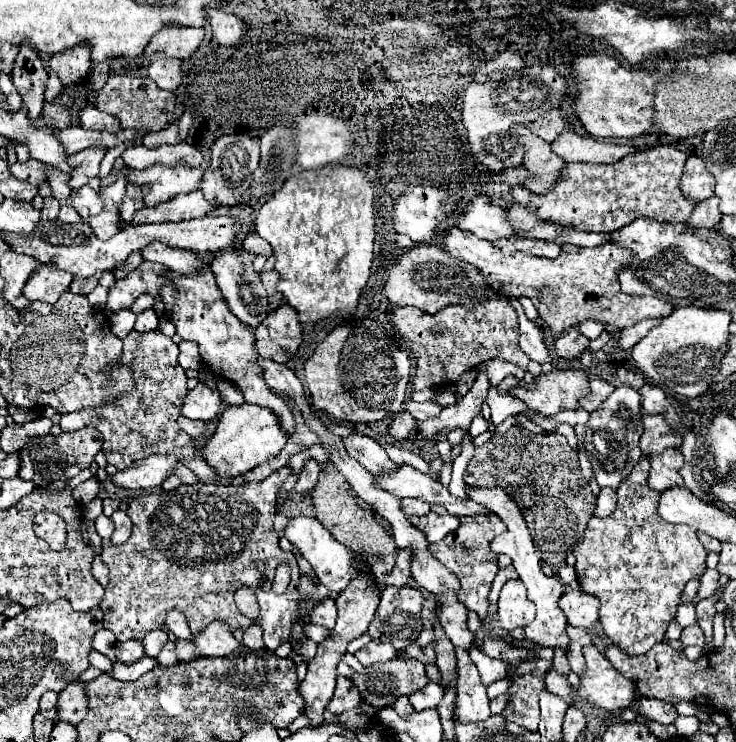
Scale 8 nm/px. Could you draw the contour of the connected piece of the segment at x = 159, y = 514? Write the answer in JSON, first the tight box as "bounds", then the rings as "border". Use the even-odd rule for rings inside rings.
{"bounds":[99,466,303,648],"border":[[[289,466],[275,470],[263,482],[247,482],[243,486],[213,486],[213,484],[183,484],[173,492],[159,492],[135,498],[127,516],[133,522],[133,530],[127,542],[119,546],[109,546],[101,550],[101,560],[109,568],[109,584],[105,588],[105,596],[99,608],[105,614],[105,628],[111,630],[117,642],[127,640],[143,640],[147,630],[159,630],[165,624],[165,616],[169,610],[179,610],[185,614],[191,634],[197,634],[203,626],[213,620],[223,620],[231,628],[241,626],[243,630],[251,626],[251,618],[247,618],[233,600],[233,594],[239,586],[257,586],[263,584],[263,592],[259,594],[259,618],[253,620],[263,628],[263,642],[267,648],[277,648],[283,640],[289,640],[293,622],[303,616],[299,608],[299,594],[295,584],[299,582],[299,568],[293,552],[285,552],[279,548],[277,532],[273,530],[275,518],[275,496],[281,484],[293,474]],[[277,564],[287,564],[291,568],[291,588],[283,594],[269,592],[271,578],[275,574]]]}

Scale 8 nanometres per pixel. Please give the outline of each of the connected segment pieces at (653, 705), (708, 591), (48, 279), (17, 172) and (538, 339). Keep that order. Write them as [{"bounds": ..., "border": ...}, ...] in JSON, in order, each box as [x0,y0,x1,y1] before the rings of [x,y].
[{"bounds":[639,698,679,724],"border":[[[641,698],[639,700],[639,714],[649,720],[661,722],[661,724],[673,724],[675,718],[679,716],[673,704],[667,704],[667,702],[661,702],[655,698]]]},{"bounds":[697,568,719,598],"border":[[[707,568],[705,574],[701,576],[701,584],[699,584],[699,592],[697,596],[699,598],[709,598],[713,596],[715,588],[717,588],[717,578],[719,578],[719,572],[715,568]]]},{"bounds":[23,266,73,304],"border":[[[39,266],[39,272],[33,274],[23,288],[25,298],[43,300],[49,304],[55,304],[59,296],[69,290],[69,284],[73,280],[73,274],[67,274],[67,270],[55,270],[55,266]]]},{"bounds":[9,160,49,186],"border":[[[29,160],[29,162],[25,162],[25,164],[17,162],[17,164],[9,166],[9,170],[11,170],[11,174],[13,174],[15,178],[27,180],[27,182],[31,182],[31,184],[35,184],[35,186],[47,182],[47,178],[49,178],[49,176],[47,176],[47,170],[45,170],[45,164],[43,164],[43,162],[37,162],[37,160]]]},{"bounds":[507,298,555,364],"border":[[[507,298],[507,300],[509,300],[511,306],[517,310],[517,316],[519,316],[519,330],[521,330],[521,334],[519,334],[519,348],[521,348],[531,360],[535,360],[535,362],[539,362],[539,364],[545,364],[545,362],[555,364],[553,356],[549,354],[549,348],[547,348],[545,342],[543,342],[541,328],[539,328],[535,322],[527,320],[527,316],[523,314],[521,304],[519,304],[515,298]]]}]

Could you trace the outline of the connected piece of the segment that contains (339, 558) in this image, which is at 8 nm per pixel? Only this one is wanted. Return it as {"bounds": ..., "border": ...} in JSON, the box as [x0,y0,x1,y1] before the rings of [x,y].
{"bounds":[285,516,365,592],"border":[[[293,516],[289,518],[289,524],[285,528],[285,538],[297,546],[297,550],[303,554],[303,558],[313,566],[319,580],[331,590],[341,592],[357,574],[357,570],[363,570],[365,566],[351,560],[351,550],[343,544],[339,544],[327,528],[323,528],[315,518],[311,516]]]}

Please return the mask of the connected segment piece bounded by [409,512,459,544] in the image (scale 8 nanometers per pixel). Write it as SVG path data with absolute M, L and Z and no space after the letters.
M429 512L427 516L409 516L411 524L417 526L425 536L427 536L427 542L433 544L433 542L439 542L445 538L445 534L449 534L451 530L455 530L459 526L459 518L457 516L451 516L451 514L435 514L435 512Z

